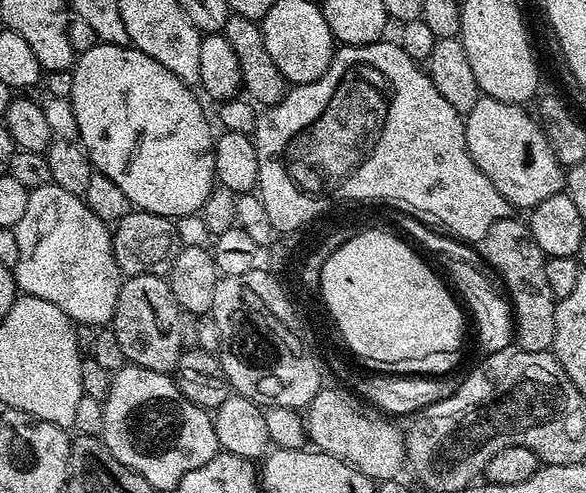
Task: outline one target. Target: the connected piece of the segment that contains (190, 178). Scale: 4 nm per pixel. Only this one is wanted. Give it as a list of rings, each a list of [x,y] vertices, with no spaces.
[[[100,43],[89,47],[89,51],[78,54],[70,75],[73,87],[69,100],[73,115],[77,115],[79,141],[92,166],[113,179],[136,209],[172,219],[199,213],[217,184],[215,142],[207,113],[191,94],[194,93],[192,86],[177,79],[173,71],[161,67],[157,59],[149,59],[149,55],[127,45]]]

